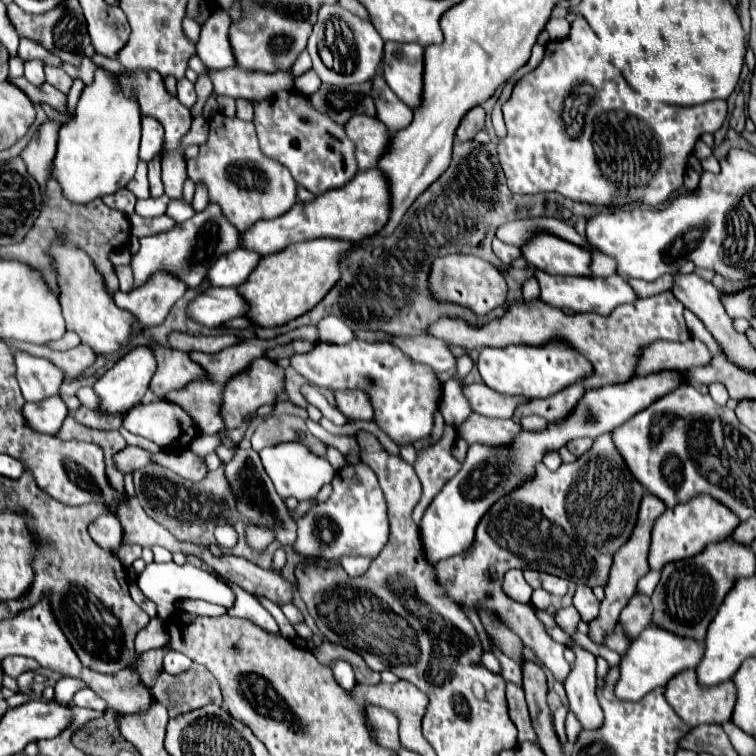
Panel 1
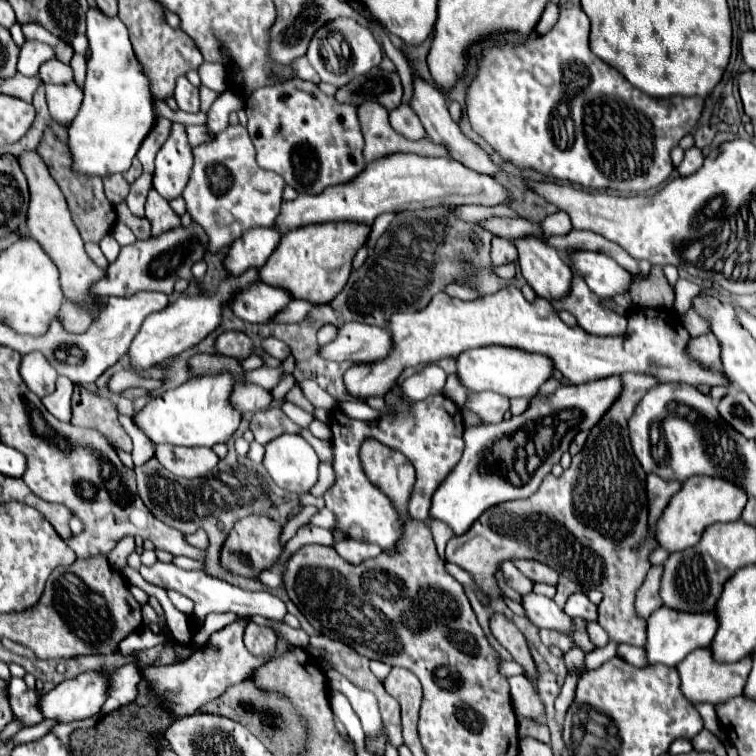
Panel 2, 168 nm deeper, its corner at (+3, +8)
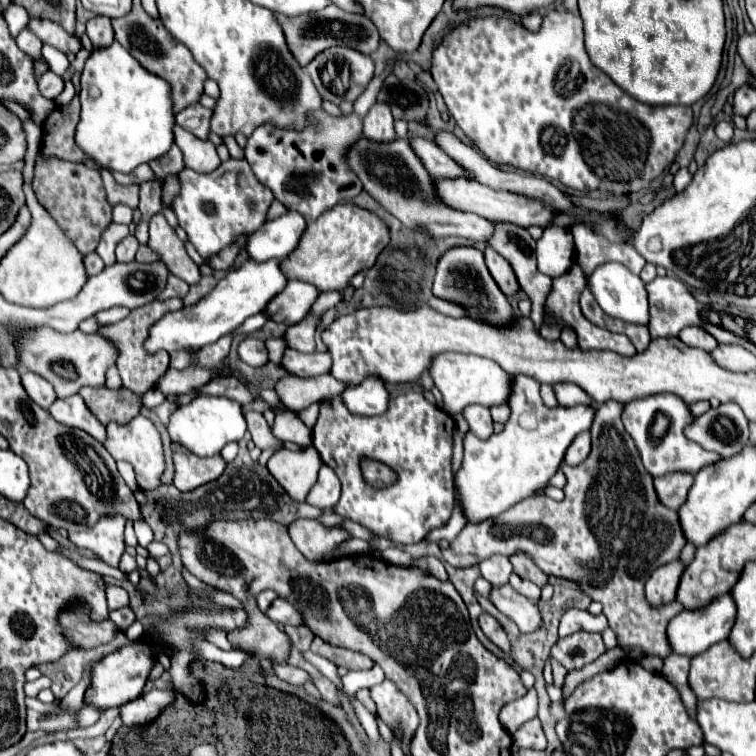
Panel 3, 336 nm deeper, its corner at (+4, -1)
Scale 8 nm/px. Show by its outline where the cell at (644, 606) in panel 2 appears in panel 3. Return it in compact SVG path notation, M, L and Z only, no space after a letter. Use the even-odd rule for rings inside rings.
M676 559L676 561L670 561L668 565L658 567L650 575L650 579L646 581L646 597L650 605L658 607L658 605L666 605L676 599L680 573L684 573L684 569L686 565L680 559Z

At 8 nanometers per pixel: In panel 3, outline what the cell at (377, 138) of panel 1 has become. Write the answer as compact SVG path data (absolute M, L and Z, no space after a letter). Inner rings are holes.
M382 103L372 105L372 109L364 117L364 137L368 137L370 141L378 141L378 143L396 139L394 117L388 105L382 105Z

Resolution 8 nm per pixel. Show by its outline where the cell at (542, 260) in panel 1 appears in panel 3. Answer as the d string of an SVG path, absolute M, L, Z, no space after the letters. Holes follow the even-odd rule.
M604 263L598 265L598 269L592 273L590 277L590 289L596 297L596 301L600 303L600 307L612 315L618 317L622 321L634 323L634 325L648 325L650 321L650 313L648 313L648 293L646 287L642 283L642 279L638 275L632 275L628 267L620 265L620 263Z

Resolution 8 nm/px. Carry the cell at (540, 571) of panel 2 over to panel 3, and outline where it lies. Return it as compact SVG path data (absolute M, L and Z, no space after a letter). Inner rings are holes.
M524 553L512 555L512 557L510 557L510 563L514 565L516 575L520 575L522 579L528 579L528 581L532 581L532 583L536 583L538 587L542 587L542 585L548 581L548 575L546 575L542 569L538 569L538 567L534 565L534 561L532 561L530 557L526 557Z

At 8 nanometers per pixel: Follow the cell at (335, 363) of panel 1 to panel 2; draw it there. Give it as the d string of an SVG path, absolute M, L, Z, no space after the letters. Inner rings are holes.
M267 338L267 340L263 340L263 348L271 354L271 356L275 356L275 358L279 358L279 360L285 360L287 356L291 356L291 348L285 344L285 342L281 342L281 340L277 340L277 338Z

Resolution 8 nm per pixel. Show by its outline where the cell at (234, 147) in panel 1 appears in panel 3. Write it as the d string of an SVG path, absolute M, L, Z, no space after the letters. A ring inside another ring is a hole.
M228 159L212 173L196 173L184 169L178 173L180 191L172 199L172 211L178 217L178 225L186 231L196 251L208 259L226 245L230 245L240 233L254 233L266 223L266 211L274 201L274 195L266 185L256 181L246 159Z

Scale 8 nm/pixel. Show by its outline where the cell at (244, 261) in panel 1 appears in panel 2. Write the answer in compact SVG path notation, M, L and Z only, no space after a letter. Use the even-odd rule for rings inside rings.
M253 228L235 240L223 260L223 268L229 276L241 276L249 268L261 268L267 256L277 248L281 234L273 228Z

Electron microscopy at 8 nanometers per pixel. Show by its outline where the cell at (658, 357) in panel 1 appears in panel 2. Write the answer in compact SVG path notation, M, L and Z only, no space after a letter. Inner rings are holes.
M713 334L693 336L689 340L687 352L689 352L689 356L693 356L693 360L701 360L701 364L705 364L705 366L719 366L721 364L719 342L715 340Z

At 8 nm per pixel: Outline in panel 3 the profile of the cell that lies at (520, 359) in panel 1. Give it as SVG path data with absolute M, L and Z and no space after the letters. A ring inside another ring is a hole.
M440 353L432 357L432 365L428 367L434 387L442 393L444 411L450 415L462 413L464 407L472 403L480 403L486 407L506 403L510 395L510 377L504 373L494 361L478 357L478 355L462 355L462 353Z

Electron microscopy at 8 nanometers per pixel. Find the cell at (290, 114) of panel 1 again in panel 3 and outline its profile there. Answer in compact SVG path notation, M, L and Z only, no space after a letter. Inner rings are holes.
M384 73L374 77L368 89L354 103L354 113L346 117L332 117L324 111L316 113L316 121L296 133L288 129L278 129L274 125L258 127L250 137L244 149L246 161L250 163L256 179L274 193L286 209L302 213L308 221L318 219L324 211L332 209L342 201L352 201L360 191L360 179L348 169L346 151L352 143L362 137L362 119L368 113L370 105L376 103L380 85L384 83Z

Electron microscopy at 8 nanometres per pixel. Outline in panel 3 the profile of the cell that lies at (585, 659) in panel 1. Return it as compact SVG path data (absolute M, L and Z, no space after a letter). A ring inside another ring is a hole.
M510 583L492 587L490 601L502 615L506 615L508 619L512 619L518 625L520 633L530 633L530 631L538 629L538 625L540 625L538 607L532 601L528 601L524 595L516 593Z

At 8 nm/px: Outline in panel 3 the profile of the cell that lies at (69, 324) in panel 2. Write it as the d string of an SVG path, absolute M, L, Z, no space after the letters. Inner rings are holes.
M112 307L112 309L108 309L108 311L98 313L96 317L98 317L98 323L100 323L100 325L106 325L106 323L118 323L118 321L122 321L128 313L130 313L130 311L124 309L124 307Z

